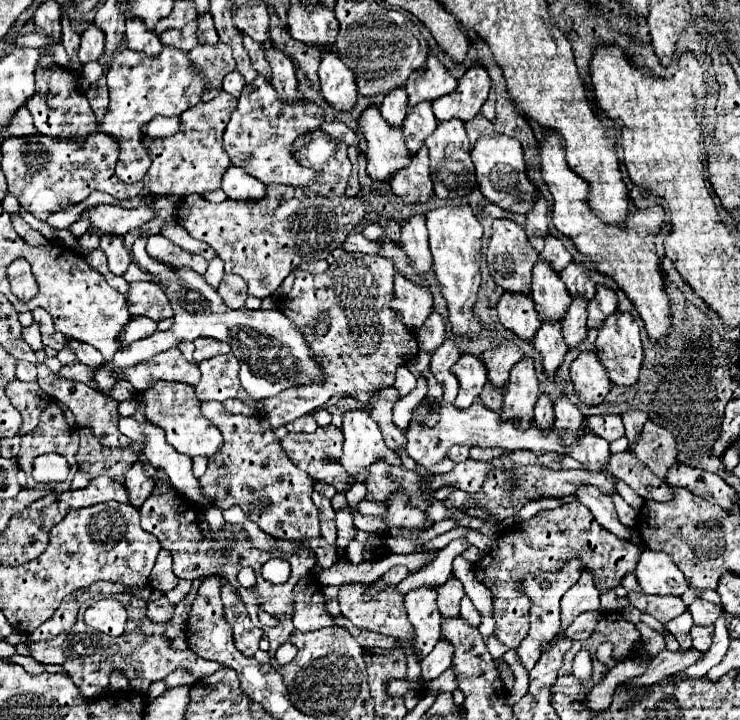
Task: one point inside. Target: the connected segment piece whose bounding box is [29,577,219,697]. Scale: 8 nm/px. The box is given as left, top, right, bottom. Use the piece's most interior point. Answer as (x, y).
(143, 651)

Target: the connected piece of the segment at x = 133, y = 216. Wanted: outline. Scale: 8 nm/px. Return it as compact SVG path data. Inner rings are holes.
M97 205L89 207L81 215L89 217L89 223L93 229L99 229L101 233L111 235L125 235L127 231L133 231L153 219L153 207L143 205L137 209L123 209L123 207L111 207L111 205Z

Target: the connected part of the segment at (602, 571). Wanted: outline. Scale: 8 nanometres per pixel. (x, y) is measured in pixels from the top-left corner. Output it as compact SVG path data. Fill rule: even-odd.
M579 501L563 503L553 511L541 511L529 521L513 525L507 533L503 533L497 541L497 549L489 551L481 561L475 563L475 577L483 585L487 585L493 593L493 613L495 613L495 633L499 641L517 649L529 631L529 607L531 599L527 599L521 591L523 577L533 575L535 571L553 571L571 555L579 555L585 569L593 571L595 583L599 583L599 591L613 589L621 583L621 579L635 569L639 561L639 547L627 539L619 539L605 527L601 527L593 513L583 507Z

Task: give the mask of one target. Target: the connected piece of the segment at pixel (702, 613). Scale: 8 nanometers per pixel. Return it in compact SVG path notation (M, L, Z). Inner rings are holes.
M695 599L689 605L689 611L693 615L695 625L713 625L715 619L721 615L721 607L713 605L709 601L703 601L703 599Z

